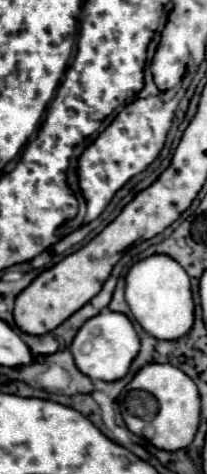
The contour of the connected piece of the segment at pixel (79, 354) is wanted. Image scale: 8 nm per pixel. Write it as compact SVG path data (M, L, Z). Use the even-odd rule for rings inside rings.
M100 312L98 316L90 318L76 334L72 342L72 356L80 372L84 372L90 378L104 380L104 382L114 382L120 380L128 374L130 364L134 356L140 350L140 338L128 320L128 316L120 312Z

